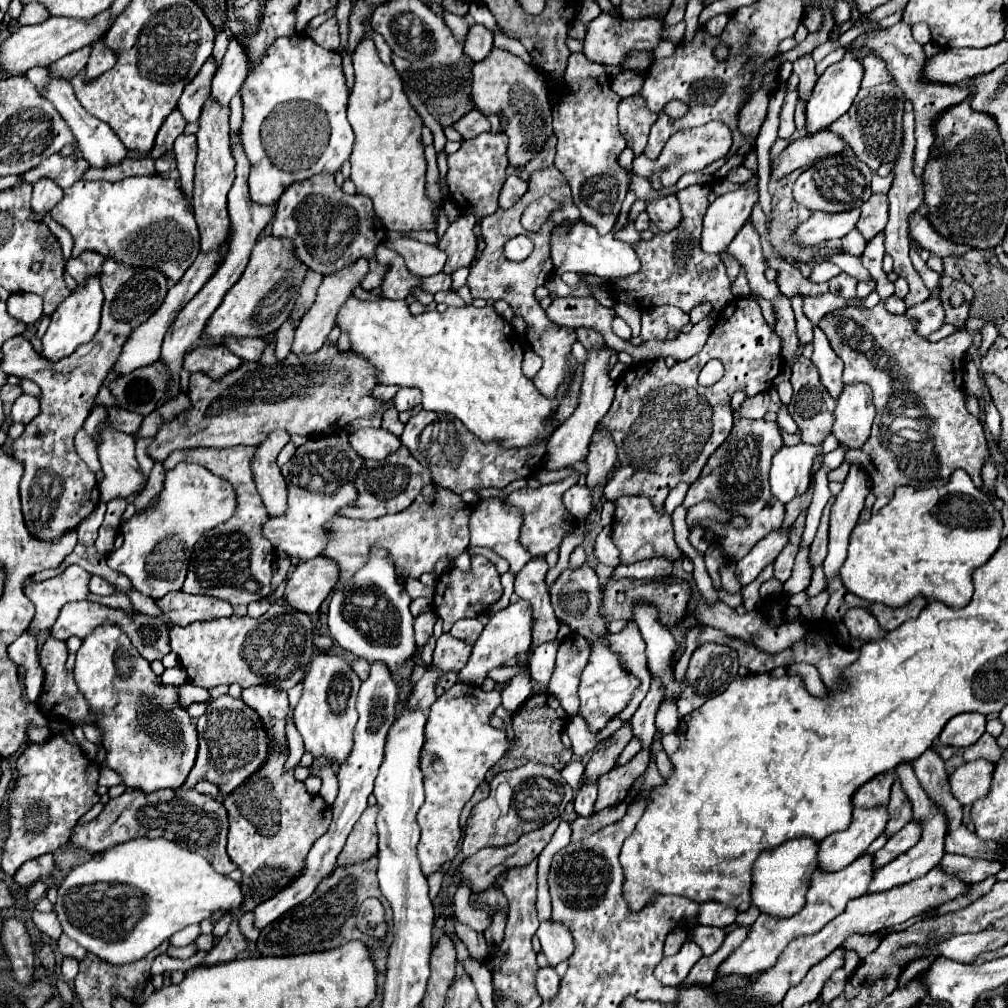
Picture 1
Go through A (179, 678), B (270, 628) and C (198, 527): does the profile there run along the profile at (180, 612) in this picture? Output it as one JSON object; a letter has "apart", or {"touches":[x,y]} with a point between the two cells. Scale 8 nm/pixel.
{"A":"apart","B":{"touches":[196,621]},"C":{"touches":[167,593]}}

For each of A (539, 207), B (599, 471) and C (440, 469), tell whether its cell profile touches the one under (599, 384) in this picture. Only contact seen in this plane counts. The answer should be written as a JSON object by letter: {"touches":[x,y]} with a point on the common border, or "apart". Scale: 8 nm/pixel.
{"A":"apart","B":{"touches":[589,443]},"C":{"touches":[543,454]}}

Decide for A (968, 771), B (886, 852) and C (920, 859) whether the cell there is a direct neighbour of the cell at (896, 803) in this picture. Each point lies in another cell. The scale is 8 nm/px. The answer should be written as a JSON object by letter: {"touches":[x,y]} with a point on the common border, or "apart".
{"A":"apart","B":{"touches":[901,827]},"C":{"touches":[906,797]}}

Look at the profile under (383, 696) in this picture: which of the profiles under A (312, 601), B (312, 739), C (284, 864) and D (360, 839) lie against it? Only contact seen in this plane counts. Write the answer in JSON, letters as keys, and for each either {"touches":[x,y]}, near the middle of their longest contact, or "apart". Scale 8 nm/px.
{"A":"apart","B":{"touches":[355,725]},"C":{"touches":[303,861]},"D":{"touches":[348,835]}}

